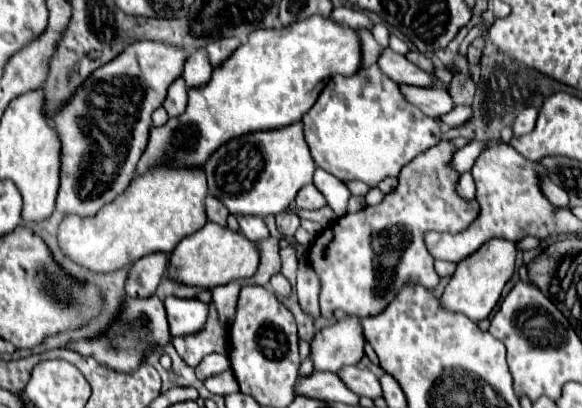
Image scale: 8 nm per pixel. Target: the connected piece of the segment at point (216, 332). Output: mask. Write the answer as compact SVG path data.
M210 320L208 328L204 332L198 332L196 336L176 336L172 340L176 352L188 366L198 366L200 360L212 352L228 354L228 334L224 328L220 328L218 320Z

